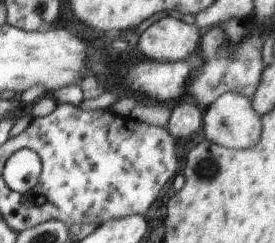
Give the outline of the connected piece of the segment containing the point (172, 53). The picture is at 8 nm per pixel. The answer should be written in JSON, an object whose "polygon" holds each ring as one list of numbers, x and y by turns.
{"polygon":[[167,16,143,31,137,49,151,60,184,60,199,49,203,34,196,23]]}

